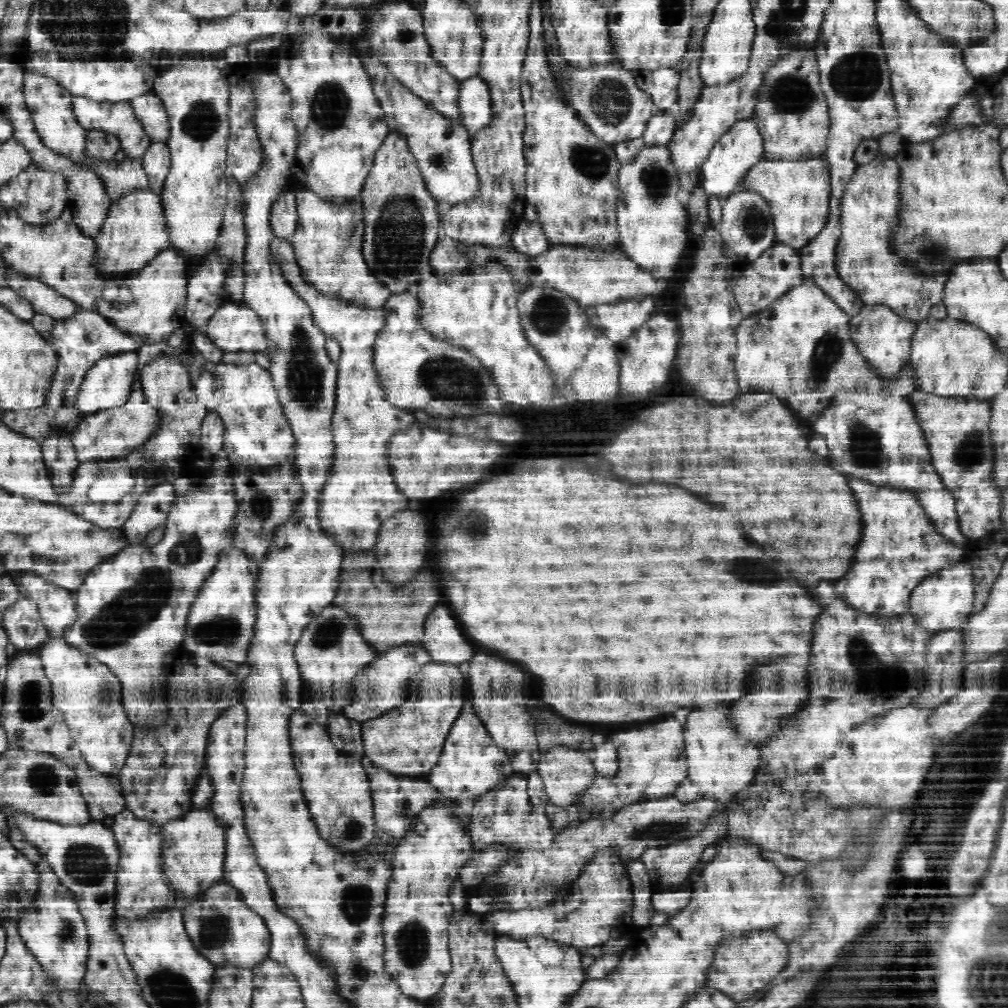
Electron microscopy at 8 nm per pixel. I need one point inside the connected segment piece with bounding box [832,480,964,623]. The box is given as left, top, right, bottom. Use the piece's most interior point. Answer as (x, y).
(897, 549)

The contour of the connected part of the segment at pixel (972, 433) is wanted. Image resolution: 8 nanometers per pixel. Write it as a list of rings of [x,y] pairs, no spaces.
[[[918,390],[909,393],[907,400],[924,432],[932,467],[954,497],[960,532],[967,542],[982,540],[993,534],[998,528],[999,498],[998,489],[990,478],[994,460],[988,427],[990,401],[967,397],[956,399]]]

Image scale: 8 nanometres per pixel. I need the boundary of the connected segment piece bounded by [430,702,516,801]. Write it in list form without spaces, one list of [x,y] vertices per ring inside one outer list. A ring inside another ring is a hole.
[[[468,702],[462,712],[464,714],[460,714],[450,728],[444,752],[436,768],[430,772],[430,782],[438,789],[442,788],[441,791],[454,800],[477,800],[516,776],[516,770],[512,768],[506,752],[494,744],[490,732],[486,732],[482,720],[474,714],[474,708]]]

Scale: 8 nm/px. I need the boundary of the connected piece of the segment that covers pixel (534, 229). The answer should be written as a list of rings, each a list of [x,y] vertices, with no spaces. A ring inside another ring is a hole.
[[[525,217],[518,221],[518,226],[514,229],[511,237],[512,248],[529,253],[530,256],[538,254],[550,247],[550,242],[544,235],[541,224],[538,220],[526,220]]]

